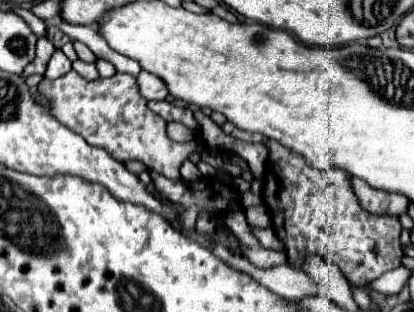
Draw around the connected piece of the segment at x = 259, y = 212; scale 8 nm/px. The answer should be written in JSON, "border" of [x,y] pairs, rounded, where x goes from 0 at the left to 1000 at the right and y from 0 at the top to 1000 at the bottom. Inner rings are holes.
{"border":[[[640,657],[592,670],[592,696],[597,696],[601,721],[611,721],[611,728],[621,728],[621,734],[655,728],[655,689],[650,689],[650,670],[645,670]]]}

